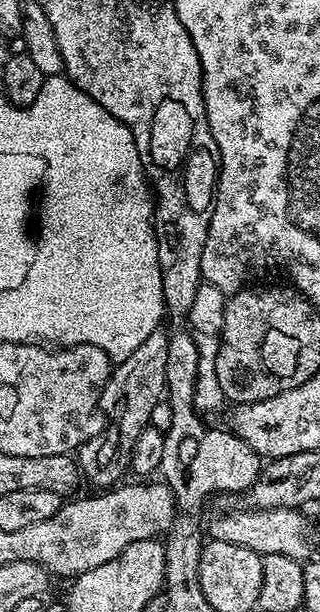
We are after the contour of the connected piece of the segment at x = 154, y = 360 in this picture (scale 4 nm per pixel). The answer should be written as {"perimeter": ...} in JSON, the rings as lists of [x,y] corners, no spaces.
{"perimeter":[[[165,330],[153,331],[127,359],[121,360],[111,370],[108,381],[98,402],[99,412],[104,416],[104,433],[94,436],[82,444],[76,452],[76,461],[114,461],[114,475],[121,480],[127,474],[132,445],[146,427],[151,426],[154,410],[162,395],[167,394],[166,374],[168,373],[168,341]]]}

